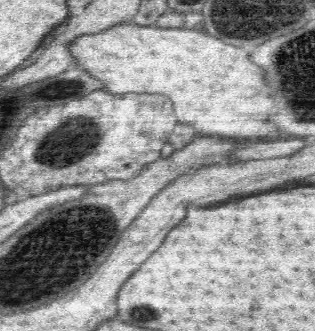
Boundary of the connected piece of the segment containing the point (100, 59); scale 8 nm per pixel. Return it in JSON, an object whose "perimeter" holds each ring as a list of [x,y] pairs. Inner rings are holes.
{"perimeter":[[[132,21],[118,22],[101,32],[85,33],[84,35],[77,37],[72,43],[68,44],[68,51],[69,54],[73,55],[75,62],[74,66],[82,66],[82,68],[84,68],[93,78],[100,80],[103,83],[104,90],[109,92],[109,94],[153,93],[168,96],[172,100],[179,123],[197,124],[197,128],[194,126],[197,137],[217,136],[233,139],[235,141],[257,140],[257,138],[263,138],[263,136],[271,136],[271,138],[275,138],[277,132],[281,132],[281,130],[277,130],[277,126],[273,126],[273,124],[267,122],[267,116],[269,116],[269,114],[275,114],[277,108],[275,108],[275,102],[269,98],[269,94],[267,94],[267,92],[263,90],[263,86],[261,86],[263,80],[265,80],[265,78],[263,78],[263,70],[257,68],[257,64],[249,62],[249,60],[247,60],[247,54],[245,54],[241,48],[235,48],[235,46],[223,44],[221,40],[211,38],[211,36],[199,32],[199,30],[203,30],[203,26],[193,29],[187,29],[186,27],[176,29],[161,28],[155,25],[139,26]]]}

